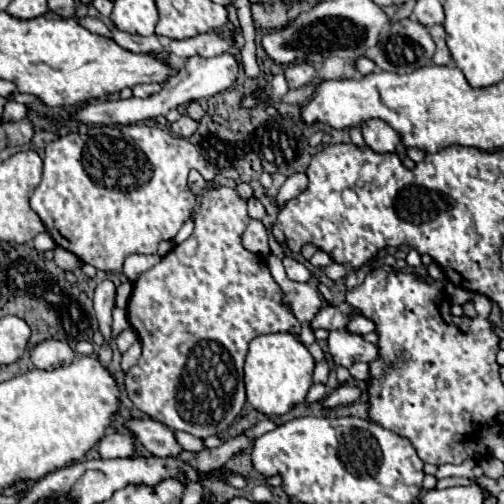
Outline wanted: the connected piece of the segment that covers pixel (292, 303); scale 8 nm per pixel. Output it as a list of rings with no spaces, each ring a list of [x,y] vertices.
[[[270,254],[266,262],[268,262],[272,278],[276,280],[276,284],[282,290],[282,304],[286,304],[302,324],[302,332],[298,336],[300,342],[304,346],[310,346],[312,342],[316,342],[316,338],[314,338],[314,332],[310,330],[308,324],[314,318],[314,314],[320,310],[320,306],[322,306],[320,292],[316,288],[312,288],[310,284],[298,284],[298,282],[288,280],[282,262],[276,256]]]

